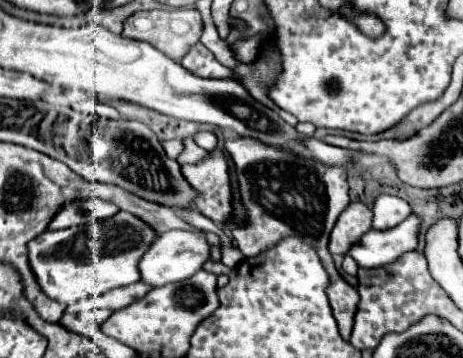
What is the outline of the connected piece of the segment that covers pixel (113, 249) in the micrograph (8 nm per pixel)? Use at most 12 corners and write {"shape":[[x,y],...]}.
{"shape":[[115,217],[29,241],[41,291],[59,303],[139,281],[155,239]]}

